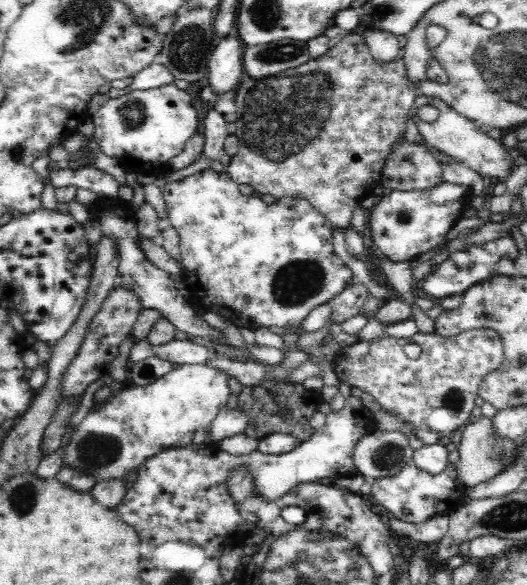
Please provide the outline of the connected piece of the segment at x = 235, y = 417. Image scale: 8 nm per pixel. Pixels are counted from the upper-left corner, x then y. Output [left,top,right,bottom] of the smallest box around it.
[206,407,248,447]

